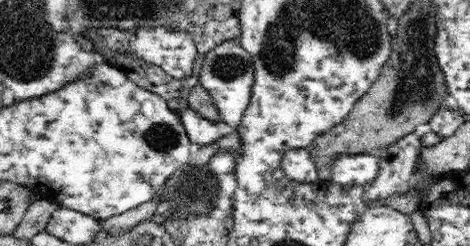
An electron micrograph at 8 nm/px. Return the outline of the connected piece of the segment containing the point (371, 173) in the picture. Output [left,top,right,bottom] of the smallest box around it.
[331,153,379,191]

